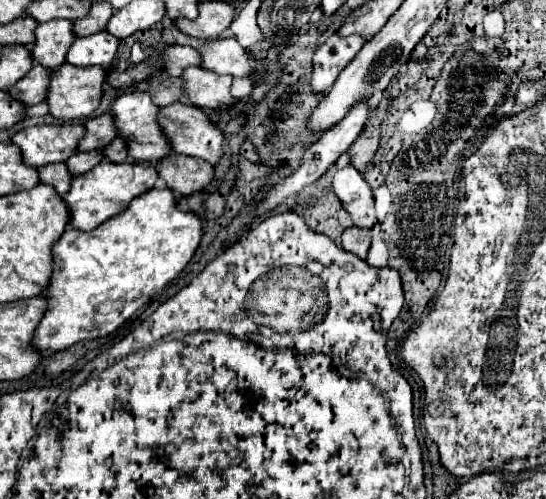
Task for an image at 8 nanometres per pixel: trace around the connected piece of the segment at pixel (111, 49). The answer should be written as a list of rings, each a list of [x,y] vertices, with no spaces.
[[[109,32],[75,38],[75,42],[67,50],[67,62],[73,66],[109,68],[117,56],[117,46],[119,46],[119,40]]]

